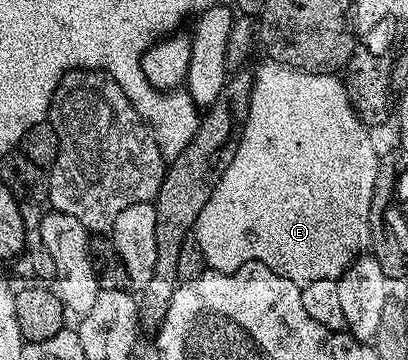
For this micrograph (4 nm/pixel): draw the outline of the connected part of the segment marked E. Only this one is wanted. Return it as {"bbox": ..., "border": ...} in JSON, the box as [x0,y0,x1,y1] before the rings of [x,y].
{"bbox":[193,59,381,287],"border":[[[270,59],[264,62],[264,65],[253,73],[247,126],[243,138],[239,140],[237,155],[221,175],[221,183],[217,183],[209,203],[205,203],[193,230],[193,240],[201,247],[206,268],[216,273],[232,273],[245,263],[256,261],[277,271],[277,275],[285,275],[285,279],[293,279],[293,283],[297,283],[300,287],[319,279],[336,280],[355,262],[356,257],[370,246],[369,211],[373,203],[373,183],[377,179],[381,157],[380,154],[375,154],[375,145],[367,134],[370,133],[368,126],[364,125],[353,111],[349,103],[347,86],[340,78],[338,81],[338,76],[330,73],[306,73]]]}

